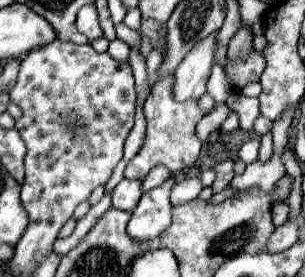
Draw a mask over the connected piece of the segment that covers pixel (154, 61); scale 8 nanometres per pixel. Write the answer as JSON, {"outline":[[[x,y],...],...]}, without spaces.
{"outline":[[[154,49],[148,57],[146,57],[146,65],[148,65],[148,83],[154,85],[154,79],[156,79],[156,69],[160,67],[164,59],[164,53],[160,49]]]}

